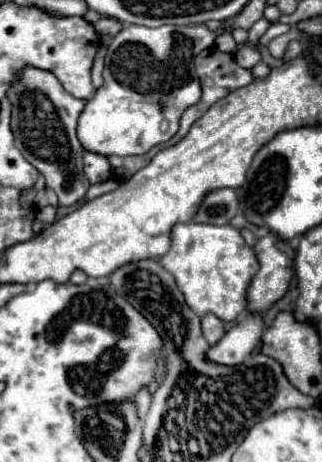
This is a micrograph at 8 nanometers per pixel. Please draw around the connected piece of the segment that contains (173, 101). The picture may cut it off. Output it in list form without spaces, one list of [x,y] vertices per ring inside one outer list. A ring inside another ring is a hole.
[[[126,25],[108,45],[108,53],[104,59],[104,85],[96,91],[96,95],[86,103],[86,109],[82,111],[78,119],[78,139],[84,149],[100,153],[100,155],[144,155],[154,145],[166,143],[172,139],[178,131],[180,117],[184,109],[198,103],[202,91],[200,91],[200,79],[194,69],[194,49],[206,49],[214,45],[216,35],[206,25],[196,27],[142,27],[142,25]],[[152,77],[160,77],[158,89],[152,89]],[[120,81],[140,81],[140,89],[144,93],[138,93],[134,87],[122,85]]]

